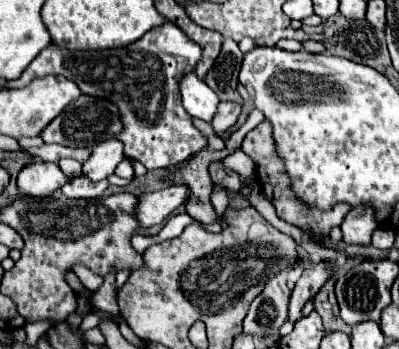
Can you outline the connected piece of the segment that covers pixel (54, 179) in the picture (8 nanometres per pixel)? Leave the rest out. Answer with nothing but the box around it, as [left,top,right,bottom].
[18,163,68,197]

